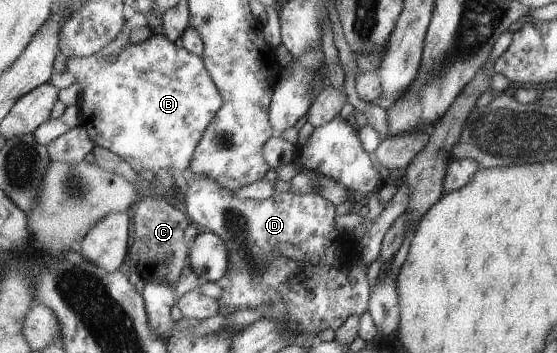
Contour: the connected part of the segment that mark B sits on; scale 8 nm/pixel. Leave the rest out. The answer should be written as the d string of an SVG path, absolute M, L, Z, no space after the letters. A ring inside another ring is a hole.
M160 32L139 44L122 47L114 59L109 56L68 58L68 62L61 59L60 67L73 73L76 79L72 94L80 100L78 123L86 128L95 145L118 155L137 173L156 173L170 167L186 173L203 133L224 105L223 93L212 79L204 59Z

